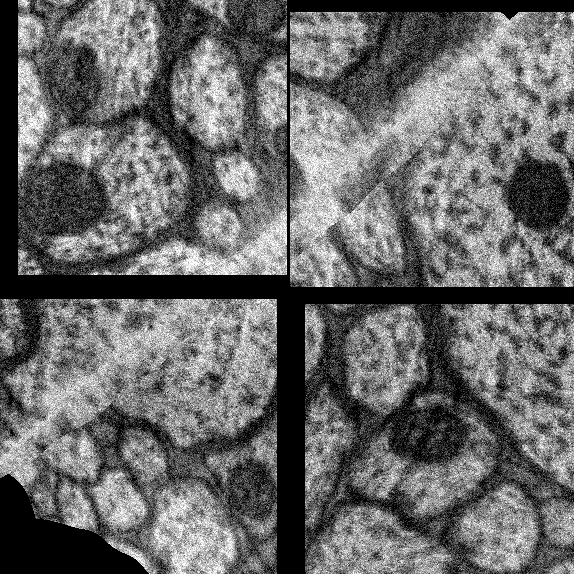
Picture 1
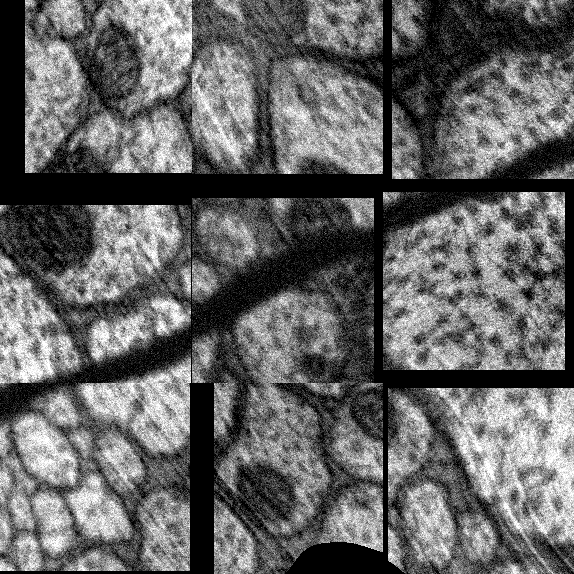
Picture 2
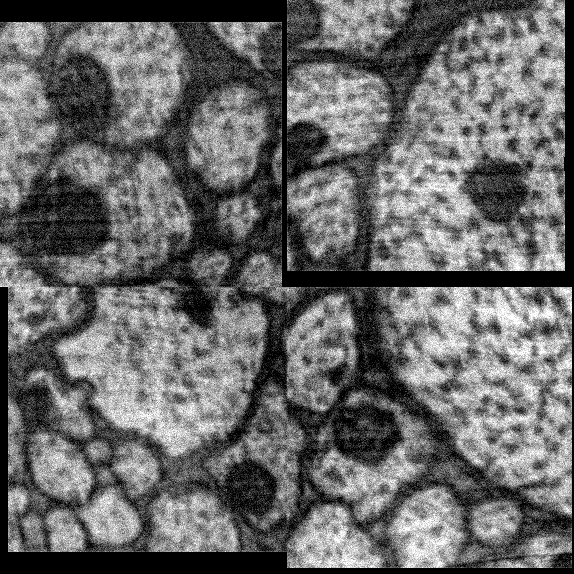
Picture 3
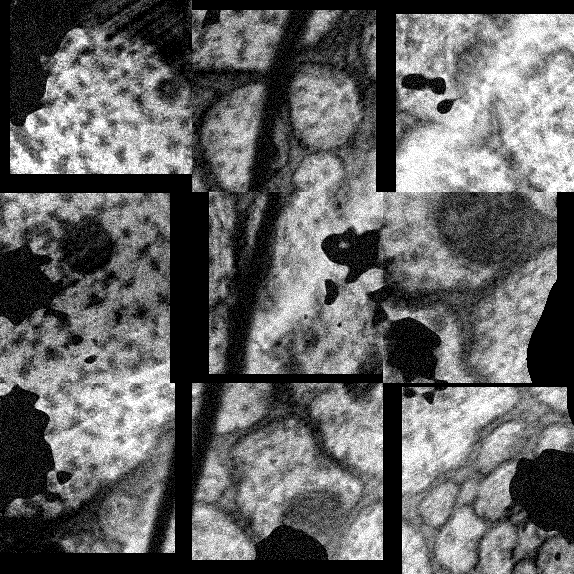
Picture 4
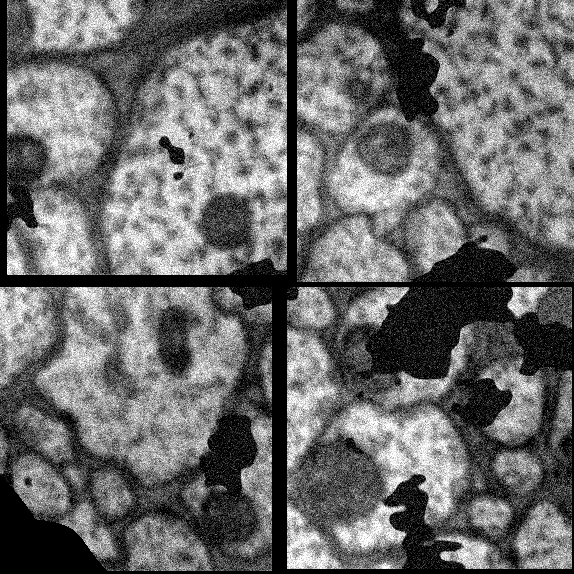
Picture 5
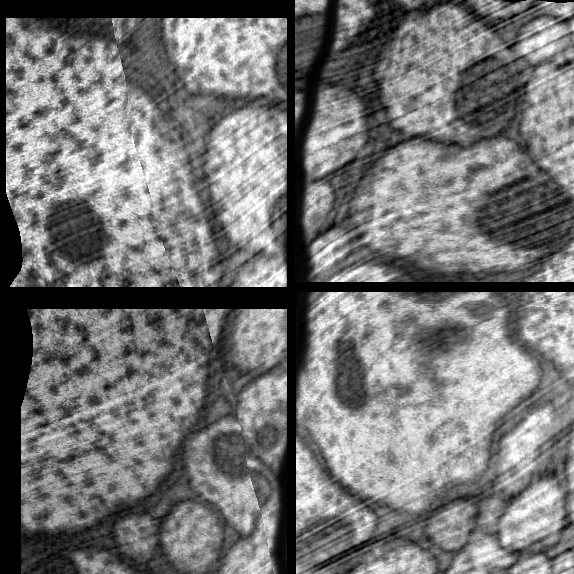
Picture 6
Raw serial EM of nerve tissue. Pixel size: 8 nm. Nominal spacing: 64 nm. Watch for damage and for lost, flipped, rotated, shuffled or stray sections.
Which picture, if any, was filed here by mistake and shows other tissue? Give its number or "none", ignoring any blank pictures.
none

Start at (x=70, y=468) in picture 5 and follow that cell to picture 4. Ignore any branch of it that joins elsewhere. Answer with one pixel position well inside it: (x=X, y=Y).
(x=466, y=494)

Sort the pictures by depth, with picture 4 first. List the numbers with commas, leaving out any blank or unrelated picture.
4, 6, 5, 2, 3, 1

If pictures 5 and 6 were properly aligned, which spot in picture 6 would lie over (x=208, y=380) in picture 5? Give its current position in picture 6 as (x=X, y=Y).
(x=318, y=409)

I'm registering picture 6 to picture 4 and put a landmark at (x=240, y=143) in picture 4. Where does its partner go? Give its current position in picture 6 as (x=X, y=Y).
(x=242, y=188)

